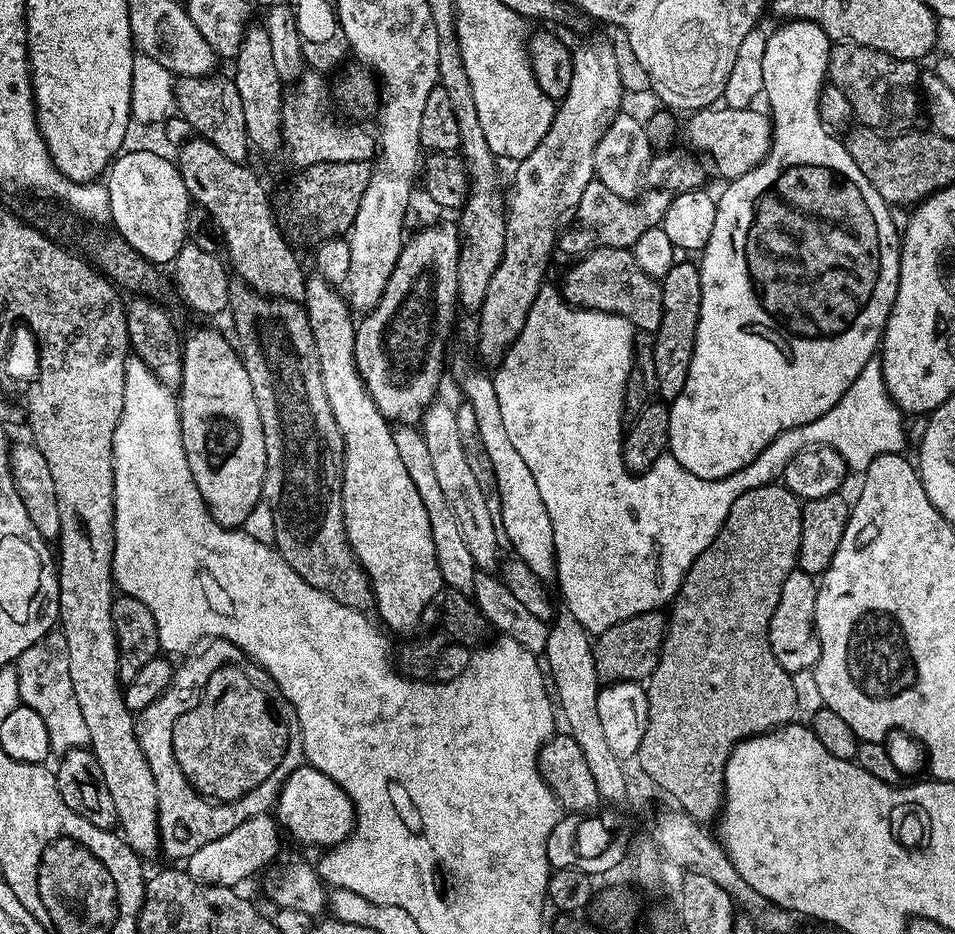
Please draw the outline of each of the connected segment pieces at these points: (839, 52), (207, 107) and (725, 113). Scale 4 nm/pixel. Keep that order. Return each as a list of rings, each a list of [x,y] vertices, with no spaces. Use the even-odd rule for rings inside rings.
[[[836,42],[831,45],[828,54],[828,75],[831,83],[840,86],[846,94],[846,99],[853,107],[854,117],[863,127],[873,128],[875,132],[885,134],[899,134],[907,132],[913,127],[916,115],[922,112],[922,92],[920,89],[920,78],[922,75],[917,61],[895,60],[890,54],[879,52],[873,48],[867,48],[861,44],[846,44]]]
[[[221,74],[211,76],[182,76],[176,80],[176,112],[193,129],[195,135],[210,142],[230,162],[245,163],[250,145],[246,130],[246,114],[242,110],[242,97],[238,94],[235,79]]]
[[[713,106],[701,108],[689,115],[686,134],[695,151],[706,152],[715,168],[726,180],[733,180],[748,172],[764,160],[772,143],[772,121],[765,111],[758,108],[730,108]]]

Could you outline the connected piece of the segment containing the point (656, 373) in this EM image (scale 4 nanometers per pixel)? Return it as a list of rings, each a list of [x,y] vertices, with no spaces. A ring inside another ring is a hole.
[[[688,258],[677,259],[676,263],[670,266],[670,270],[660,280],[662,290],[662,322],[654,334],[656,340],[652,344],[652,376],[660,387],[659,399],[664,402],[671,402],[682,394],[682,386],[686,386],[686,374],[690,374],[690,362],[694,354],[694,342],[698,334],[698,318],[702,306],[702,282],[700,281],[700,270],[695,263],[692,264]]]

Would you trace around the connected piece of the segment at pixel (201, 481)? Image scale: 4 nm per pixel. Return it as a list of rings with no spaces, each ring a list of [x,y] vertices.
[[[200,328],[192,337],[183,341],[184,346],[184,376],[180,380],[178,389],[178,403],[180,405],[180,429],[182,430],[182,446],[186,450],[186,462],[190,466],[190,474],[214,518],[224,528],[243,529],[246,517],[256,504],[261,503],[264,494],[264,471],[266,470],[266,438],[262,434],[262,418],[258,414],[258,402],[254,402],[254,386],[250,386],[250,374],[246,374],[246,366],[236,351],[233,341],[228,340],[220,332],[212,328]]]

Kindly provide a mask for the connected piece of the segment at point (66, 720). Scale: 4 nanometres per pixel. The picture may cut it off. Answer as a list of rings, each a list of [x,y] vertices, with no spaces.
[[[53,630],[30,646],[14,662],[18,674],[20,703],[30,710],[38,710],[42,722],[46,722],[46,734],[50,734],[52,752],[63,754],[72,748],[88,744],[88,727],[82,719],[82,706],[74,694],[70,682],[70,658],[63,632]]]

